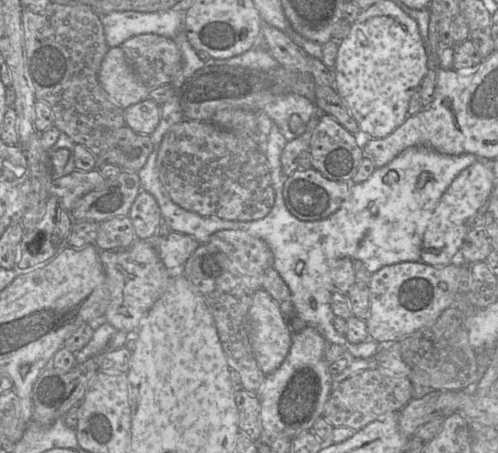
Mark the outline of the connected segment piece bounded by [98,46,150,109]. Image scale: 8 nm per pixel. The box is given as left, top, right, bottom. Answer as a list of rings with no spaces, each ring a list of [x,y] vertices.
[[[120,46],[107,51],[98,80],[110,100],[121,109],[149,98],[150,89],[131,69]]]

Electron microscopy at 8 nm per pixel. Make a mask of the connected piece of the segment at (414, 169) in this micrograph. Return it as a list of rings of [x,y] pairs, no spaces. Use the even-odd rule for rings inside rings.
[[[272,121],[268,138],[263,145],[263,152],[270,170],[274,189],[274,204],[268,215],[262,219],[235,221],[219,217],[205,217],[183,209],[175,204],[169,196],[162,197],[161,194],[156,194],[155,200],[160,208],[162,220],[168,224],[172,232],[191,236],[200,244],[208,243],[212,234],[225,229],[242,230],[251,236],[262,239],[273,254],[272,267],[280,274],[291,292],[295,310],[295,316],[290,321],[292,331],[295,333],[306,326],[311,326],[318,330],[322,336],[328,336],[332,335],[332,331],[335,331],[333,326],[335,315],[331,308],[331,296],[335,291],[331,278],[333,263],[345,257],[357,259],[363,262],[367,270],[373,274],[384,266],[400,262],[421,261],[423,236],[437,204],[454,179],[464,169],[478,161],[480,157],[474,154],[444,155],[425,146],[409,147],[386,166],[375,169],[369,179],[363,183],[351,184],[350,196],[331,216],[321,220],[301,221],[289,212],[283,199],[283,186],[288,176],[282,171],[281,154],[286,143],[287,140]]]

